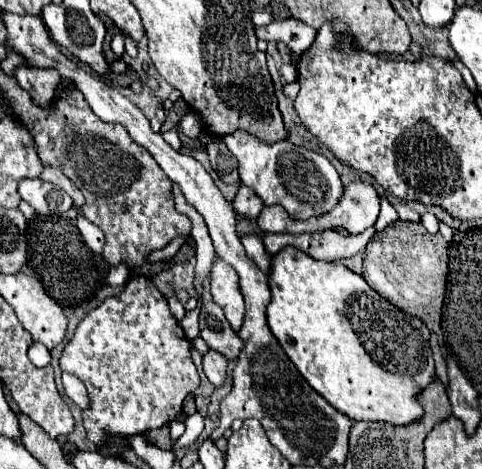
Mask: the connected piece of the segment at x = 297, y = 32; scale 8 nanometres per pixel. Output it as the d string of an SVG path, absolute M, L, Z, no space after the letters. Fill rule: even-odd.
M285 18L285 20L275 20L265 28L257 28L257 38L267 40L267 42L283 42L291 52L297 56L303 54L315 40L315 30L307 26L305 22L299 22L297 18Z

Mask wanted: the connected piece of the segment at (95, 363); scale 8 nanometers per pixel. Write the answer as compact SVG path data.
M131 274L121 294L107 298L87 314L69 344L61 354L61 370L77 376L85 386L91 400L91 408L83 410L83 422L89 440L101 444L107 434L135 436L161 428L173 422L181 410L183 400L199 386L199 374L191 360L191 344L183 336L183 328L169 312L165 294L153 284L151 278Z

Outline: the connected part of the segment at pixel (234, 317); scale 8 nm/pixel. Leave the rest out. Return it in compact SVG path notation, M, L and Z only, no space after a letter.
M215 262L211 270L211 294L223 308L233 330L239 330L245 316L245 302L239 288L239 276L227 262Z

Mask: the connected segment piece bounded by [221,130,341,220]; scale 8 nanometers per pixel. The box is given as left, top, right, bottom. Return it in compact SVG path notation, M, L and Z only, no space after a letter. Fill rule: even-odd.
M237 130L233 134L221 136L231 154L239 162L241 184L255 190L255 194L267 204L281 204L291 218L307 220L311 216L325 214L335 206L341 196L341 180L331 162L303 146L295 146L287 140L265 144L259 138L253 138L245 130Z

